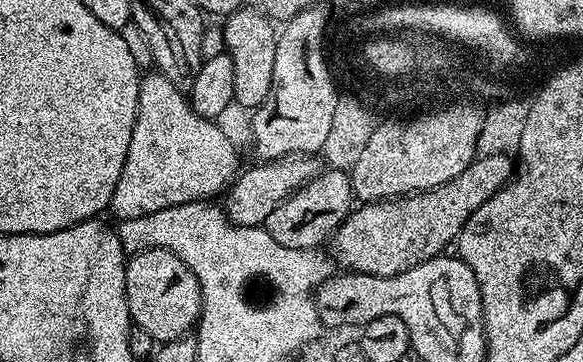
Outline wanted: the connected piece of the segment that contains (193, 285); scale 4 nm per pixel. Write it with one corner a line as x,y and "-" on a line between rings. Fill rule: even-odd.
159,248
144,250
127,259
126,301
133,327
152,334
159,345
193,333
202,315
202,287
196,274
192,274
176,254

